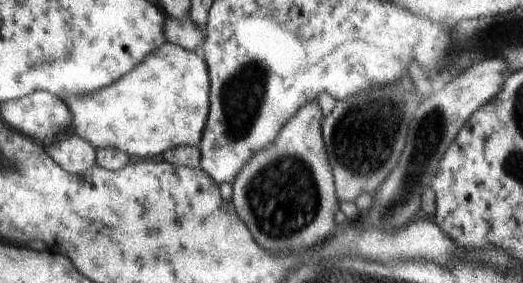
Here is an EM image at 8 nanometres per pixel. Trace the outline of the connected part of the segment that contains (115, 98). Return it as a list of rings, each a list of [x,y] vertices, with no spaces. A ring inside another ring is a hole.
[[[166,41],[111,85],[60,99],[71,114],[67,136],[80,137],[96,150],[121,150],[137,160],[151,159],[172,147],[197,147],[209,113],[209,88],[205,60]]]

